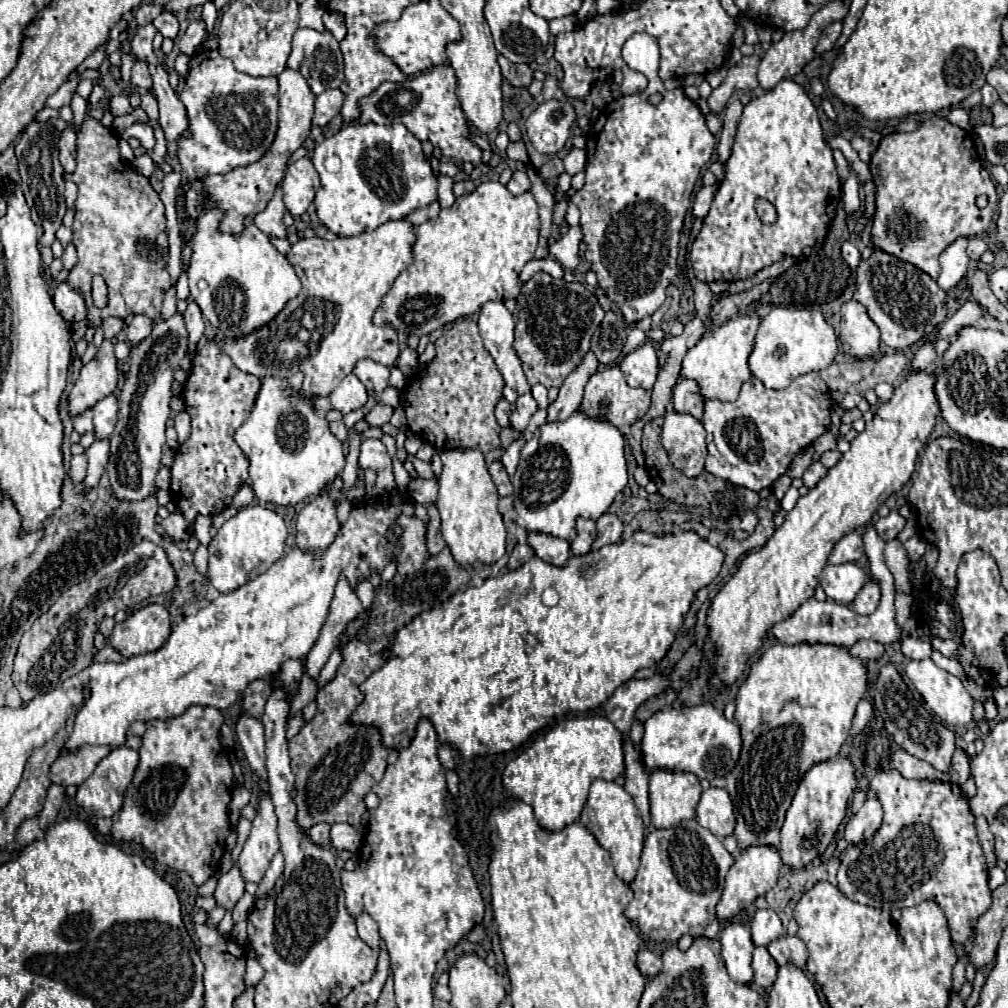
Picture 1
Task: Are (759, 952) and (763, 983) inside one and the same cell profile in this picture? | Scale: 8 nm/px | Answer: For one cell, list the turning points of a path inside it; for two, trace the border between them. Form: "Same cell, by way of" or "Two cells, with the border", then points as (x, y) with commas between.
Same cell, by way of (760, 980)

